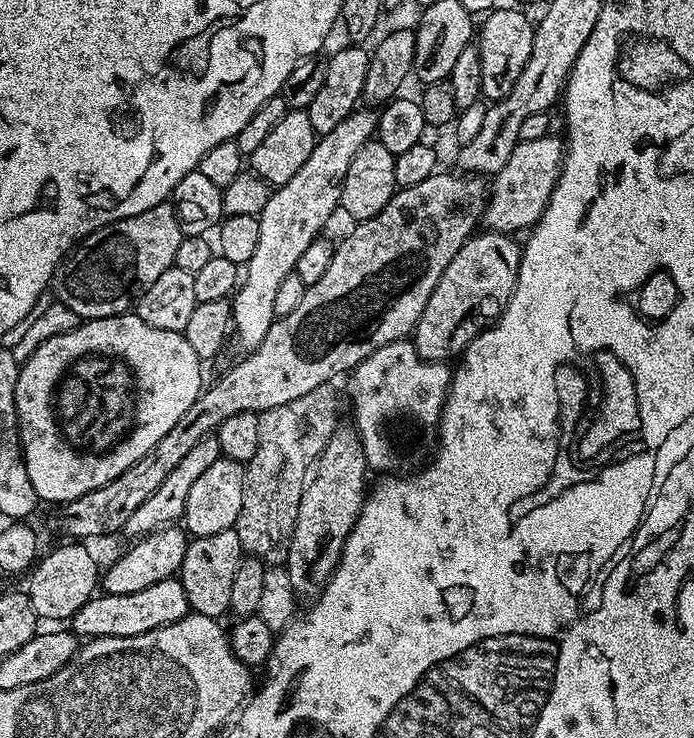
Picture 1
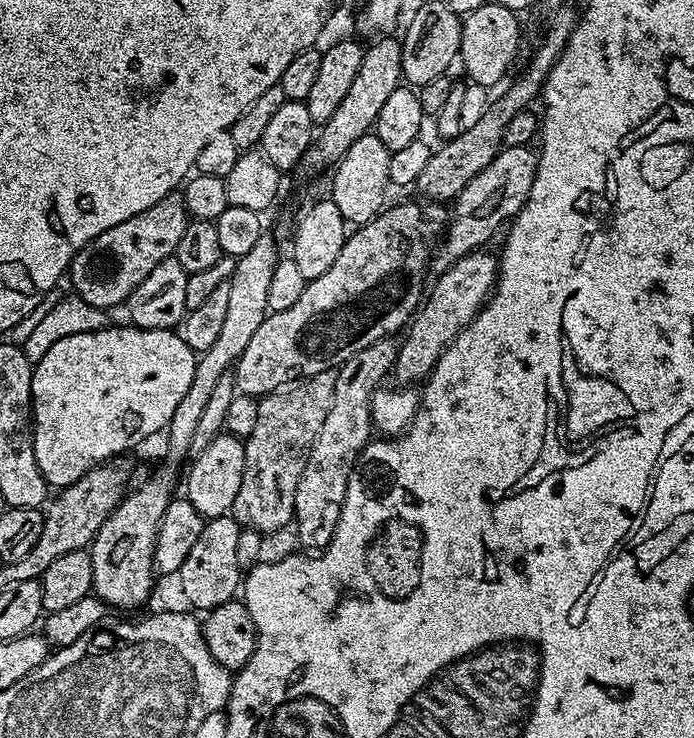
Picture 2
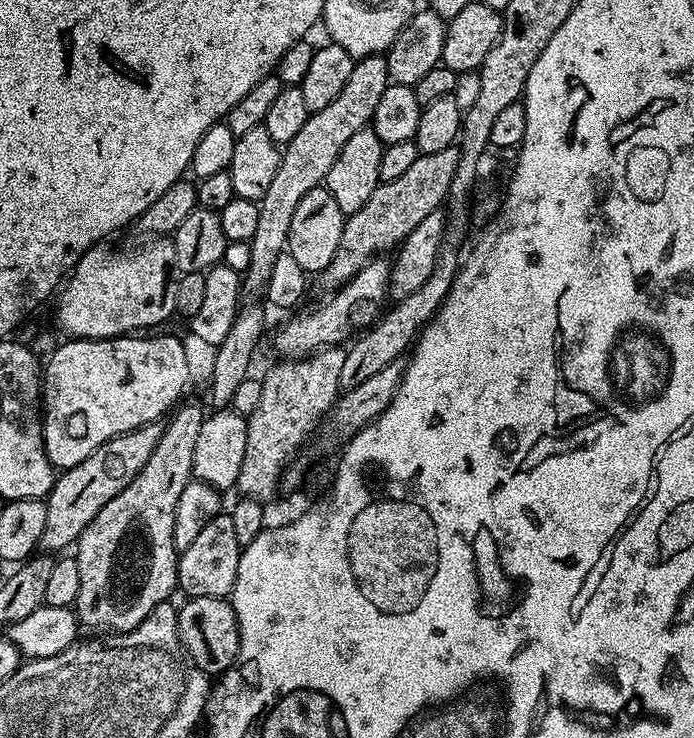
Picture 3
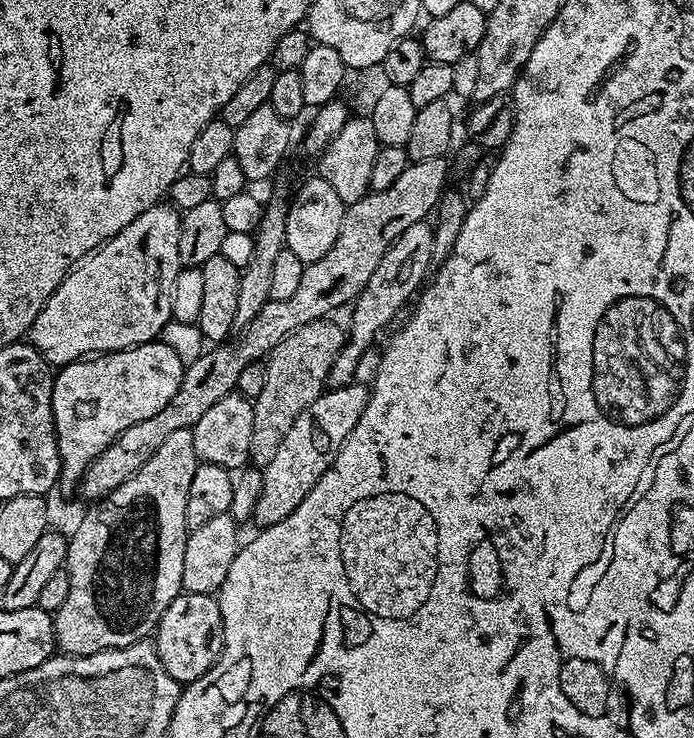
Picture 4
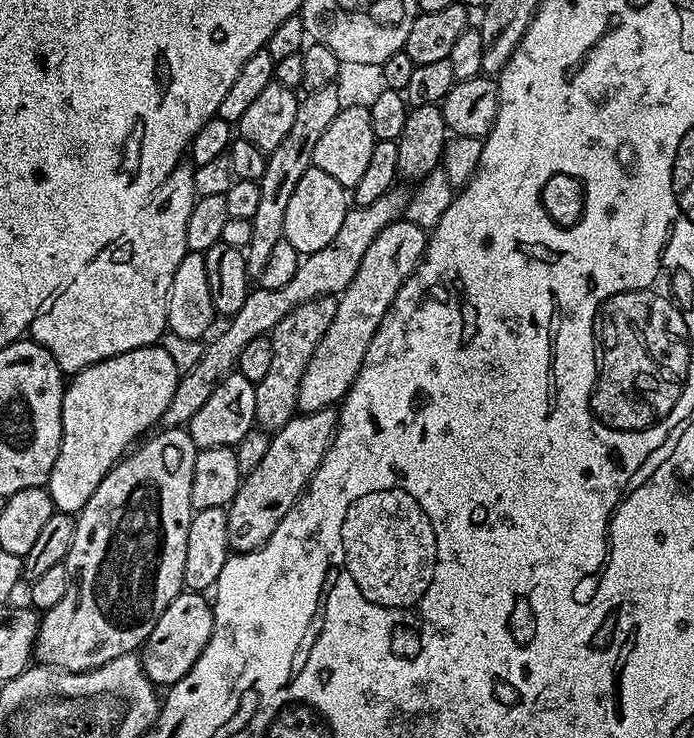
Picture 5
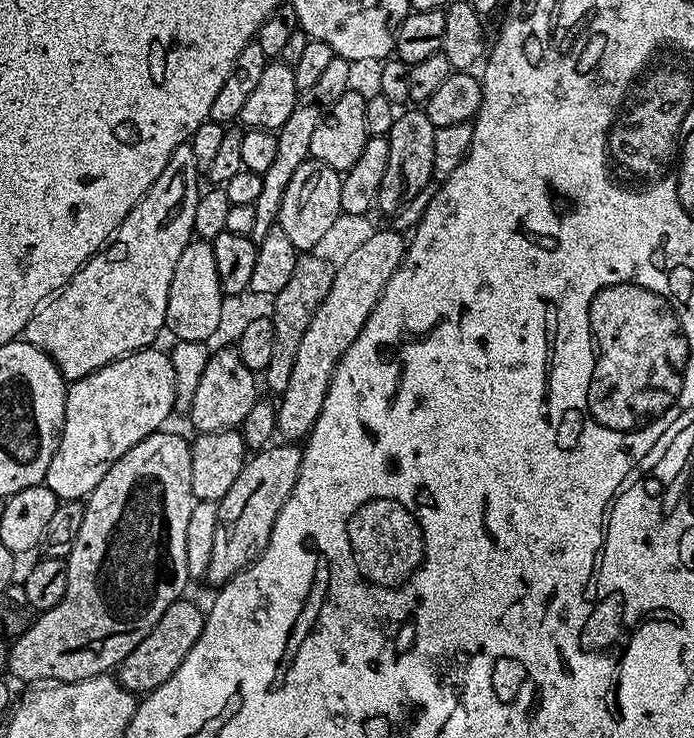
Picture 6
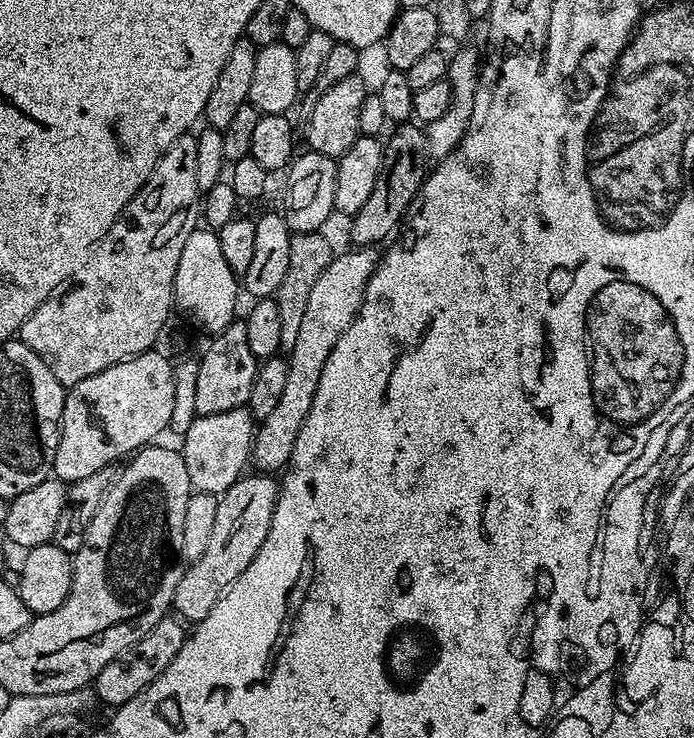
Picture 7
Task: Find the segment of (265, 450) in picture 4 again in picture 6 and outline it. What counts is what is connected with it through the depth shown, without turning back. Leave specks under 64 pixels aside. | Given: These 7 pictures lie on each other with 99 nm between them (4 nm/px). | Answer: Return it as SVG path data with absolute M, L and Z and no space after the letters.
M304 254L294 266L294 274L290 274L290 282L282 286L282 290L271 301L270 319L274 326L274 358L270 358L270 366L262 374L262 380L268 383L273 394L286 390L290 382L290 370L294 370L294 354L298 354L298 342L302 342L302 334L306 334L306 326L310 326L310 318L322 306L326 294L330 294L330 286L336 277L337 265L316 256L320 254Z

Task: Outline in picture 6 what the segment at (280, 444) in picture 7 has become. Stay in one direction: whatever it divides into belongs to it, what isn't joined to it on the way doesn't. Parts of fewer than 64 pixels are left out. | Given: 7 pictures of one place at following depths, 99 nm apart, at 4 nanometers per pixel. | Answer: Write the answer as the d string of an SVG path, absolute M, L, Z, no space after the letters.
M376 232L366 237L344 261L339 261L330 294L326 294L314 318L310 318L310 326L306 326L306 334L302 334L302 342L298 342L298 354L294 354L290 382L278 396L276 426L285 441L303 441L314 422L318 422L336 363L366 326L366 318L370 318L382 290L386 290L386 282L390 282L394 270L403 262L405 251L405 237L396 232Z

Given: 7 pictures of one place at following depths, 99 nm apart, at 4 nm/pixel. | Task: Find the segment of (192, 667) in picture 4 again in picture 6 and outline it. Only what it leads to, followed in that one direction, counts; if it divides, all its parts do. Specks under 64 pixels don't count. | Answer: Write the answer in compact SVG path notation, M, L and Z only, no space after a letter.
M181 598L166 606L166 614L158 618L152 632L146 634L146 638L121 661L118 679L126 691L133 694L150 693L162 686L162 682L166 682L166 678L170 678L178 666L182 666L182 658L190 654L190 646L194 646L194 642L198 642L198 634L202 634L206 615L203 607L200 609L194 601L188 599Z

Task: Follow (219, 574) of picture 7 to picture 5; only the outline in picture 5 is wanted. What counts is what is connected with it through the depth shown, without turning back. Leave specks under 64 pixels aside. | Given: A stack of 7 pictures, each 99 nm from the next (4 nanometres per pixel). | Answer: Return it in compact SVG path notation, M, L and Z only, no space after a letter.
M335 407L297 414L269 439L262 462L241 479L238 494L234 494L226 509L228 547L233 553L256 551L267 542L270 534L274 534L274 530L278 530L278 522L282 522L288 511L296 506L332 444L337 419Z

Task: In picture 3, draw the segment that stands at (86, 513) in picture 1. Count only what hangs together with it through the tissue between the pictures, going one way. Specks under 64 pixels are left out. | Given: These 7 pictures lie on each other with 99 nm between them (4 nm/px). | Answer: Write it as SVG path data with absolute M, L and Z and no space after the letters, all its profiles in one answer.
M384 258L374 259L366 266L362 266L362 270L358 270L358 274L350 278L350 282L343 284L337 292L331 293L325 299L328 300L325 304L320 304L317 308L286 321L277 330L272 344L284 358L296 358L313 350L343 345L357 330L367 330L380 319L386 308L384 299L387 301L389 296L389 261Z

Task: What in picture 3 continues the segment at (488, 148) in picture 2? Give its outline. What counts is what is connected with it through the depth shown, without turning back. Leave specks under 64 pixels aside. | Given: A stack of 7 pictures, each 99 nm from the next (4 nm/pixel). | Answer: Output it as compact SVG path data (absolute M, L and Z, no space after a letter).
M459 147L438 150L438 154L418 157L400 177L394 178L394 182L380 183L374 194L370 194L366 206L345 219L342 242L338 242L334 258L330 258L330 266L318 273L324 294L337 292L343 284L350 282L350 278L354 278L354 274L358 274L358 270L362 270L362 266L388 254L384 252L391 253L403 244L426 214L434 214L447 201L450 182L458 170L459 161Z

